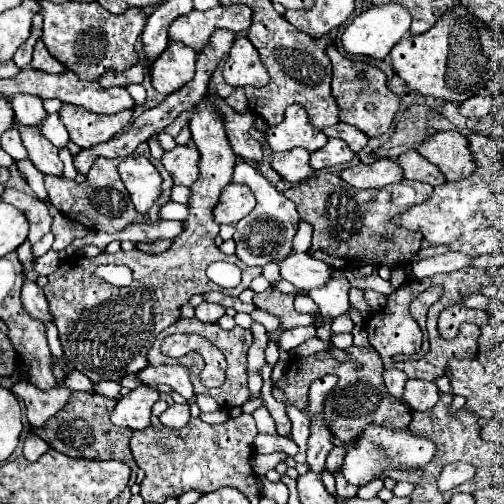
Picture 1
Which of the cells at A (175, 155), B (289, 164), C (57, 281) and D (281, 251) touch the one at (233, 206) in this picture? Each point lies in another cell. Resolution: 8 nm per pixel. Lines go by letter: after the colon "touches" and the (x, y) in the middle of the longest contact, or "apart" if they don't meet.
A: apart
B: apart
C: touches (217, 202)
D: touches (253, 195)

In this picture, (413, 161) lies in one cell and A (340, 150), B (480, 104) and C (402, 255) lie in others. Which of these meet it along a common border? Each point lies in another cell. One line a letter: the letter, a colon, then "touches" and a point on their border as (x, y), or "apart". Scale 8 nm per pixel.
A: apart
B: apart
C: touches (419, 181)

